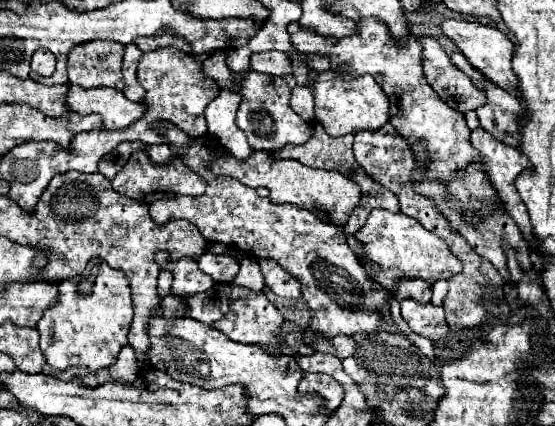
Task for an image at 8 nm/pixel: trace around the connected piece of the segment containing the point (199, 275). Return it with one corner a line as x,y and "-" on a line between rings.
156,253
156,263
162,271
170,271
174,281
170,285
170,293
178,297
190,297
196,293
204,293
212,287
212,277
198,269
198,263
190,257
172,261
168,253

